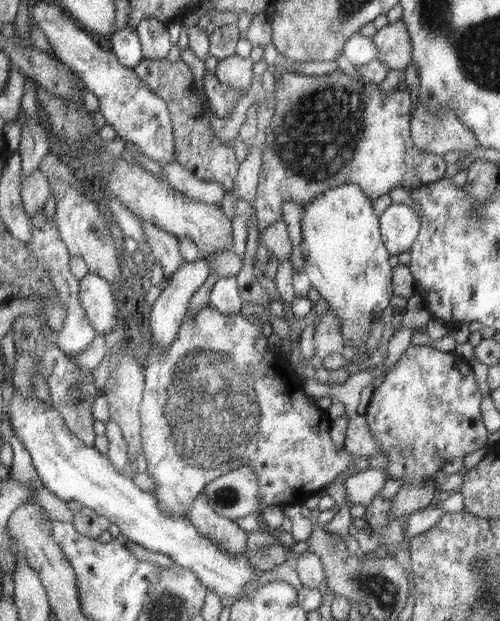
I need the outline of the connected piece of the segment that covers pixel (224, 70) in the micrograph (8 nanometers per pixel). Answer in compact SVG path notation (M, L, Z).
M235 54L220 59L215 67L215 76L222 85L235 90L241 90L243 96L247 95L253 79L253 60L248 56L243 58Z

